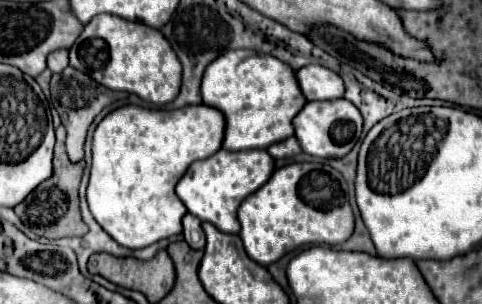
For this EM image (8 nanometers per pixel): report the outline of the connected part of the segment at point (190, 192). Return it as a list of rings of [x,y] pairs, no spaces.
[[[219,149],[215,155],[195,161],[183,179],[177,183],[177,197],[185,203],[189,213],[199,217],[201,221],[209,221],[219,231],[239,233],[237,209],[241,201],[257,191],[275,169],[273,157],[265,149],[247,149],[247,151],[225,151]]]

